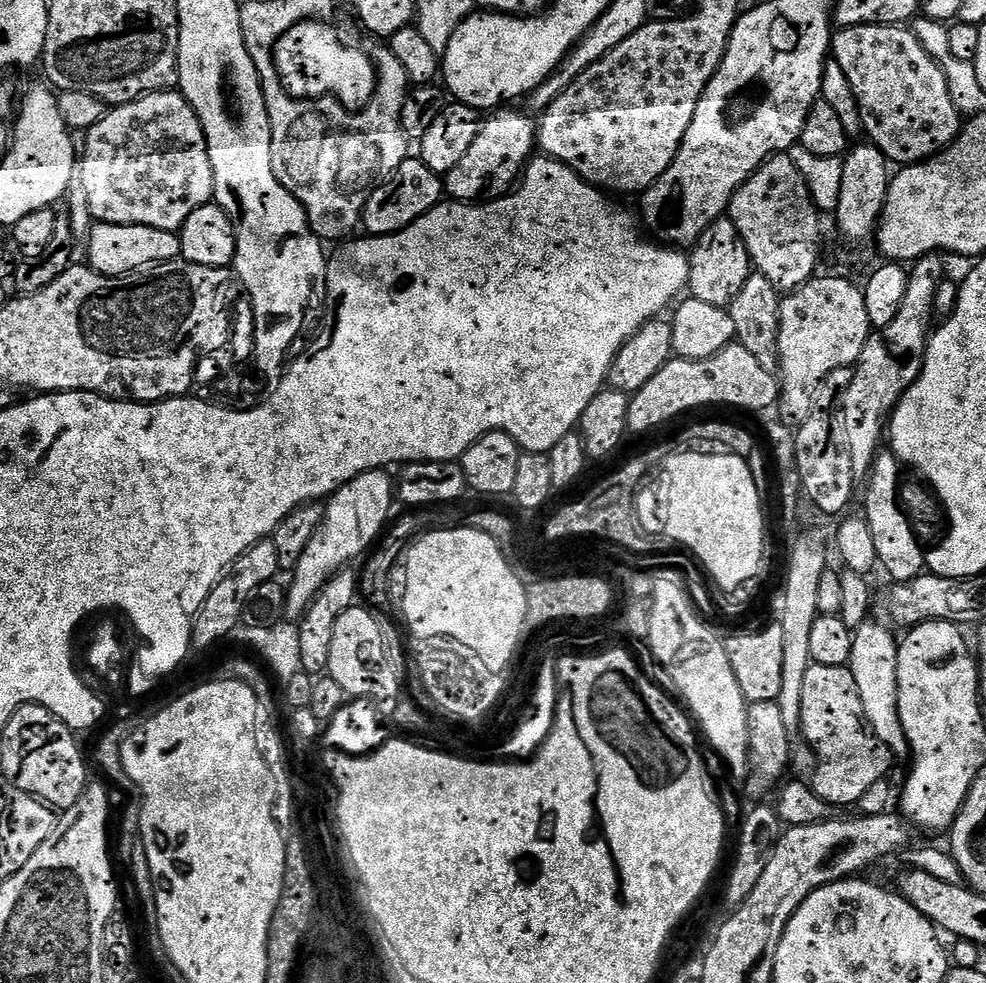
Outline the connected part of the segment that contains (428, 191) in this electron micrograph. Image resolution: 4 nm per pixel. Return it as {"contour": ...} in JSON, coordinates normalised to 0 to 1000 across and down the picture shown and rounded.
{"contour":[[[425,161],[412,162],[387,190],[378,193],[377,200],[369,211],[368,235],[374,240],[398,240],[431,220],[447,207],[450,198],[450,185],[444,176],[436,173],[436,169],[432,169]]]}

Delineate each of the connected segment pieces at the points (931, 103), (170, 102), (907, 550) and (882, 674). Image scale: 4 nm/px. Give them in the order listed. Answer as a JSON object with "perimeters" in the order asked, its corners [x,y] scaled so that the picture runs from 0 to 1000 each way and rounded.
{"perimeters":[[[[874,25],[852,28],[845,36],[843,56],[858,71],[870,100],[875,133],[889,146],[895,157],[909,169],[936,167],[965,149],[976,133],[976,115],[963,100],[957,68],[935,47],[924,27],[914,25]]],[[[171,92],[168,94],[153,94],[151,98],[141,98],[136,104],[131,106],[117,107],[113,112],[106,113],[103,124],[99,128],[89,131],[84,139],[83,158],[79,163],[79,191],[85,194],[85,203],[89,207],[89,216],[94,221],[94,225],[103,228],[131,228],[132,230],[152,230],[156,234],[168,234],[169,236],[182,237],[184,230],[201,214],[201,210],[212,207],[216,202],[217,193],[217,173],[213,169],[213,157],[209,149],[207,133],[203,127],[201,116],[193,108],[191,101],[182,92]]],[[[894,459],[884,471],[884,483],[878,489],[880,497],[876,501],[876,518],[874,524],[880,530],[882,543],[886,543],[886,556],[890,558],[890,574],[894,579],[901,581],[902,591],[918,594],[927,588],[938,585],[939,562],[933,549],[927,543],[927,539],[921,530],[913,512],[913,488],[915,473],[906,464],[904,459]]],[[[881,633],[867,640],[864,649],[864,660],[858,679],[866,686],[866,694],[870,697],[870,706],[874,710],[874,722],[880,732],[880,739],[898,766],[906,770],[922,768],[921,752],[915,739],[915,730],[911,726],[911,665],[913,656],[911,647],[900,634]]]]}

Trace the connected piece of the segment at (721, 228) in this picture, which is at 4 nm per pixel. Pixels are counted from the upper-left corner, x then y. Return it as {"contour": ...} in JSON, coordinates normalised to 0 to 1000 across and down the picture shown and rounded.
{"contour":[[[740,222],[725,224],[711,238],[710,243],[701,253],[698,270],[700,279],[698,280],[697,296],[701,304],[729,313],[737,313],[744,307],[748,295],[757,291],[757,283],[765,276],[763,263],[760,262],[757,250],[748,238],[748,230],[744,230]]]}

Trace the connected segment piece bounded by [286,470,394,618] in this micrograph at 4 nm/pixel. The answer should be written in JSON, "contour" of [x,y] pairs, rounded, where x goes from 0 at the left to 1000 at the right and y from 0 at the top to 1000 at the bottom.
{"contour":[[[389,478],[369,480],[337,502],[329,519],[327,535],[323,535],[318,547],[314,547],[314,555],[306,560],[306,568],[302,568],[299,578],[295,579],[296,595],[293,593],[290,598],[290,623],[293,628],[307,627],[333,589],[342,582],[350,581],[356,575],[353,574],[356,570],[364,571],[386,548],[395,532],[398,509],[400,513],[400,488],[397,483],[394,485],[394,482]]]}

